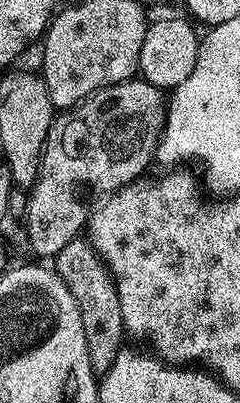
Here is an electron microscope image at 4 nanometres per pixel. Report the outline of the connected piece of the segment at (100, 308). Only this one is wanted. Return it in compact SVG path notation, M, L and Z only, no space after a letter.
M84 239L66 243L66 247L62 247L62 251L56 253L54 272L70 291L80 312L82 331L85 335L86 351L90 357L92 372L96 375L103 375L114 363L116 354L121 352L122 345L120 343L126 339L122 315L118 307L115 282L108 270L105 269L103 261L97 256L96 250Z

